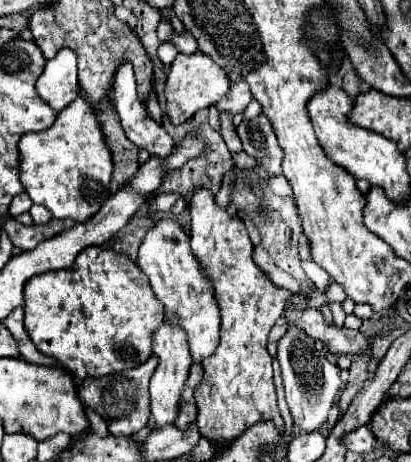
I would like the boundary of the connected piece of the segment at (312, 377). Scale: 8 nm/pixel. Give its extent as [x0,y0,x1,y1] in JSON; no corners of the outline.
[277,326,341,434]

